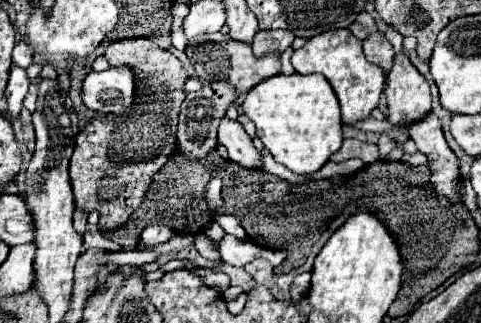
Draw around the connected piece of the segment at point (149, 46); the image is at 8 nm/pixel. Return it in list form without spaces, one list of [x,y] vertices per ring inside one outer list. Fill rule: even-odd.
[[[124,38],[110,42],[104,58],[110,66],[132,64],[136,70],[144,68],[144,76],[152,76],[152,84],[156,84],[156,88],[176,88],[176,84],[184,84],[188,78],[180,60],[148,38]]]

